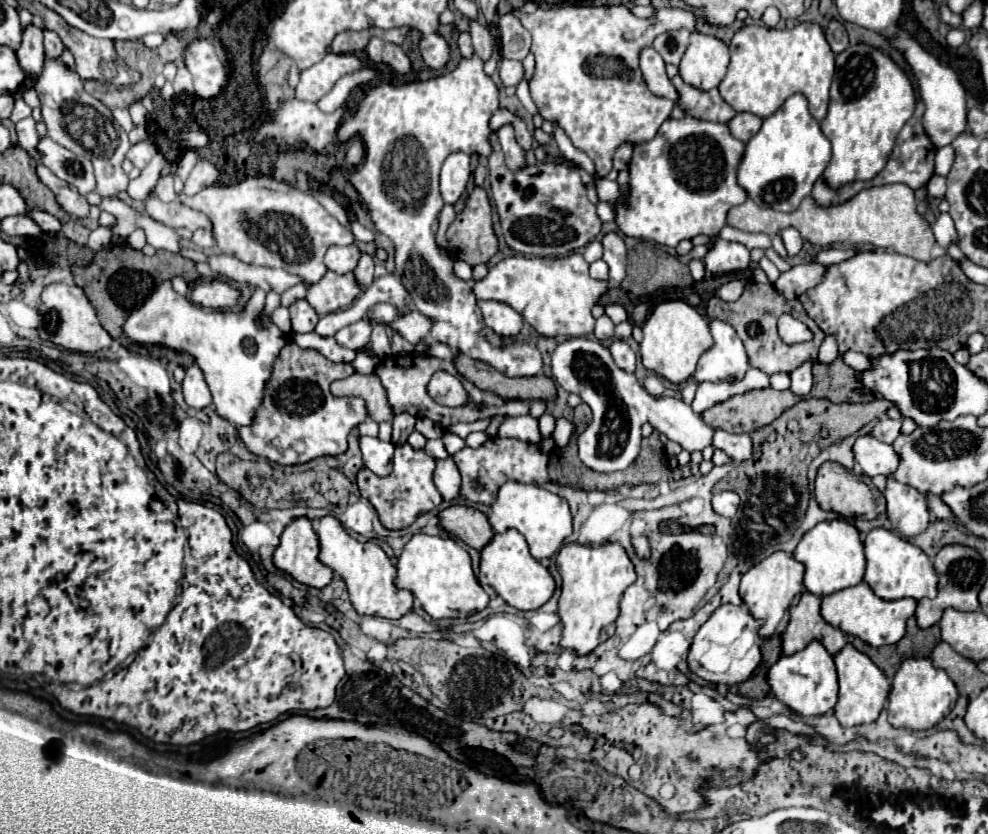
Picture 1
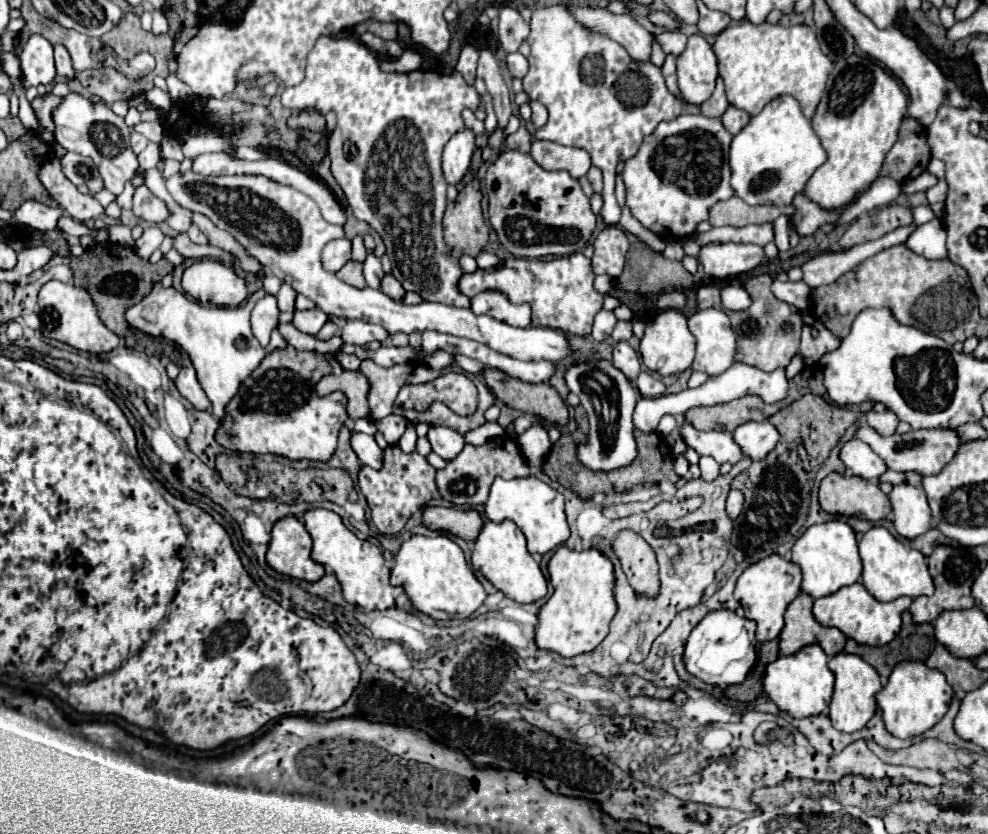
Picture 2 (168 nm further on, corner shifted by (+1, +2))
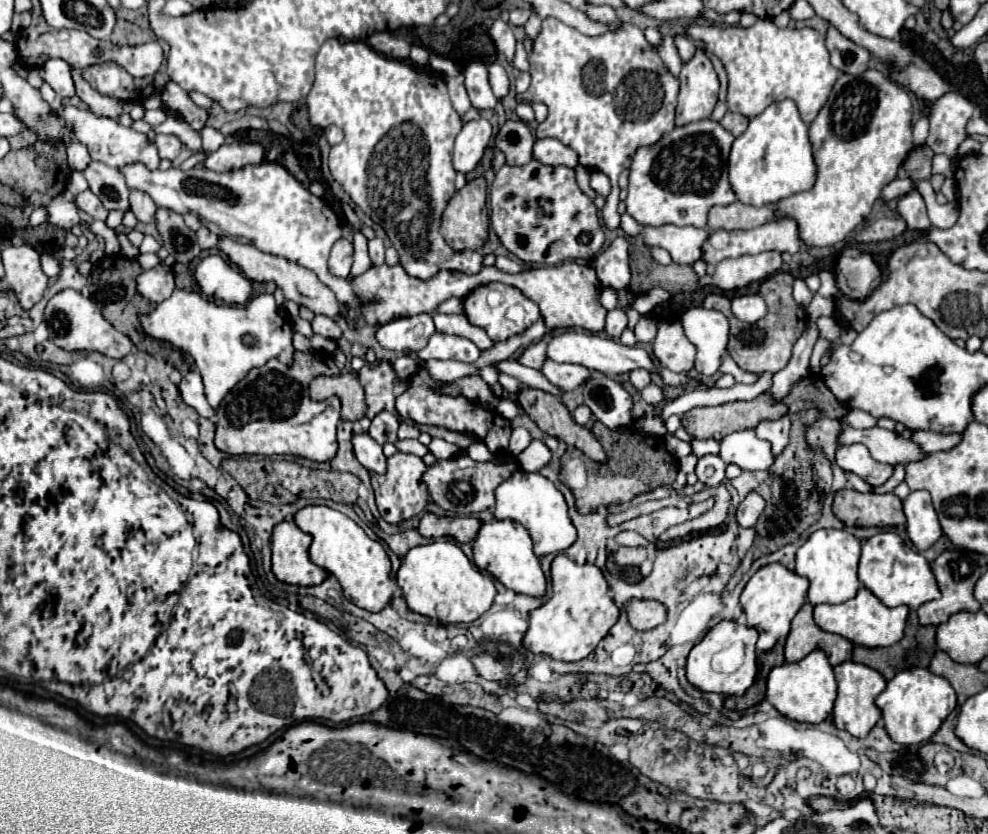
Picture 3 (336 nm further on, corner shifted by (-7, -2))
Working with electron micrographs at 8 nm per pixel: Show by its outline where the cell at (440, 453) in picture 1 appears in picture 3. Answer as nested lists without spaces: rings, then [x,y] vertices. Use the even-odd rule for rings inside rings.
[[[397,440],[397,442],[395,442],[395,446],[397,446],[397,450],[399,450],[399,452],[411,452],[411,454],[421,456],[421,458],[429,452],[429,448],[427,448],[427,446],[423,446],[419,440]]]

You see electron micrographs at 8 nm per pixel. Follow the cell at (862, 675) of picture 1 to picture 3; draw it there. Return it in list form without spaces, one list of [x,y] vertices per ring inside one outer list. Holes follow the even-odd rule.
[[[853,660],[837,664],[835,678],[837,678],[837,700],[835,700],[835,710],[833,710],[833,722],[839,730],[845,730],[855,738],[865,738],[869,734],[869,730],[881,718],[881,712],[875,706],[875,698],[883,692],[887,682],[885,682],[883,674],[879,674],[877,670],[873,670],[865,664],[857,664]]]

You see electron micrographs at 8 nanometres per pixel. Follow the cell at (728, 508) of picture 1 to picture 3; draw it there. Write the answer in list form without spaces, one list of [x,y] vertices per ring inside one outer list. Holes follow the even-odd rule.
[[[749,492],[747,498],[737,508],[737,522],[743,528],[753,528],[763,508],[765,508],[765,500],[757,492]]]

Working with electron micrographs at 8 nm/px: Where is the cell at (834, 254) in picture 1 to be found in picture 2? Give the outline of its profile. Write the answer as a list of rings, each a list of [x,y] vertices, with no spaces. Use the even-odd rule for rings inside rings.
[[[939,218],[921,224],[915,234],[905,242],[913,252],[923,254],[931,260],[939,260],[947,256],[947,248],[945,248],[945,228],[941,224]]]

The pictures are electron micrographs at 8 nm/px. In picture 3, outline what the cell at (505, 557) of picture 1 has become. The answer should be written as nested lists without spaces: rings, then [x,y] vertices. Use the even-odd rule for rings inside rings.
[[[497,520],[493,524],[483,524],[473,542],[473,560],[479,570],[483,570],[483,566],[487,566],[487,572],[495,580],[499,580],[505,588],[509,588],[517,594],[541,598],[547,592],[547,582],[545,582],[545,574],[541,570],[539,558],[531,550],[531,536],[519,522]]]

